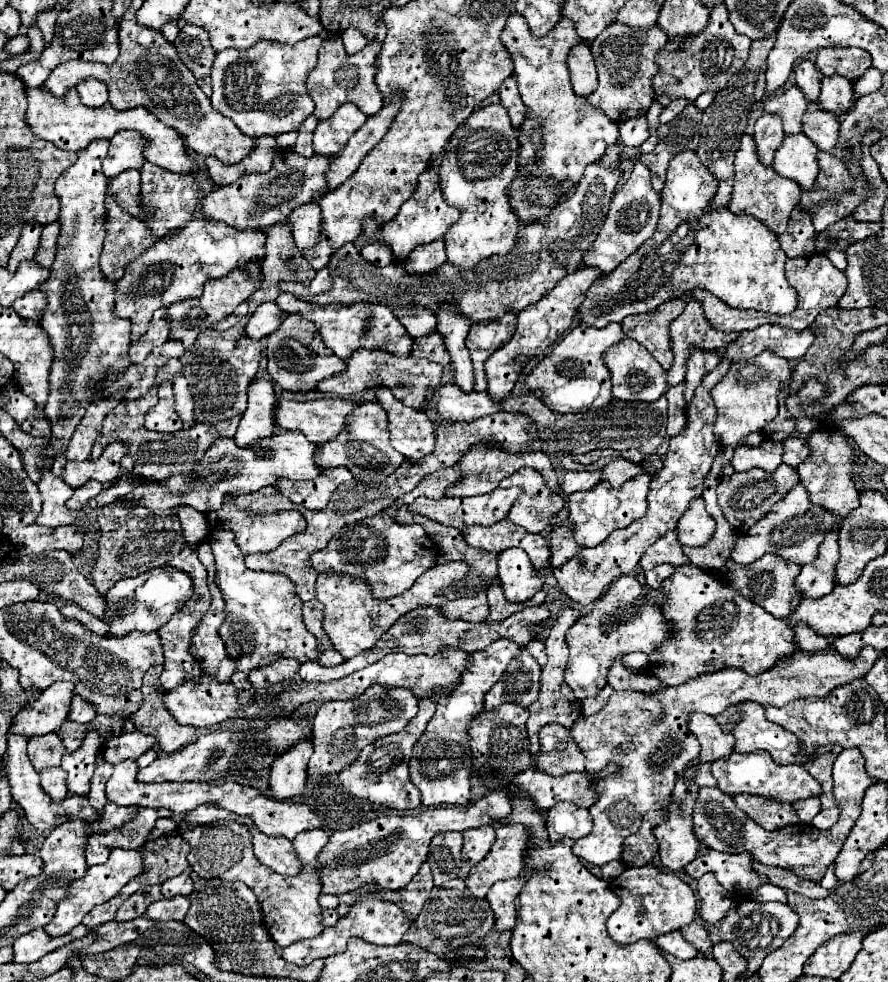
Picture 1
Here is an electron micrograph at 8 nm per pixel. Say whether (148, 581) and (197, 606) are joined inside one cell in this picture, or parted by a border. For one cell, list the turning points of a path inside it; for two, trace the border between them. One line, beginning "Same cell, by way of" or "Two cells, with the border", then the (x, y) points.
Two cells, with the border (173, 616), (177, 612), (179, 612), (179, 610), (183, 609), (183, 606), (187, 603), (187, 600), (191, 599), (191, 596), (193, 595), (193, 582)

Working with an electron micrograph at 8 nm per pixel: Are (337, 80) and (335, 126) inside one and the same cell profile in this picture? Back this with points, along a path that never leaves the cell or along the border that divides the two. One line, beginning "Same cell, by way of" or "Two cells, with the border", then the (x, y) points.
Two cells, with the border (320, 121), (334, 116), (335, 112), (347, 102), (356, 104), (359, 110), (368, 117)

